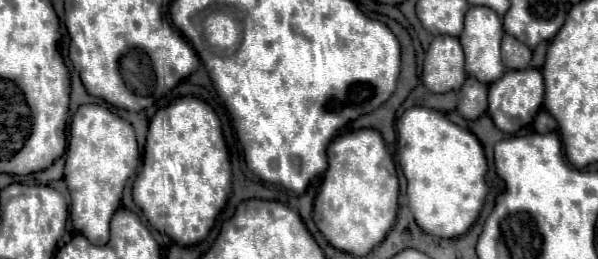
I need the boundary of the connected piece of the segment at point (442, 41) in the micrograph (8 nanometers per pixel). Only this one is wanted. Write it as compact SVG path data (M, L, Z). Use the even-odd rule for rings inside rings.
M436 36L422 66L422 82L430 92L458 90L466 80L464 52L454 36Z

